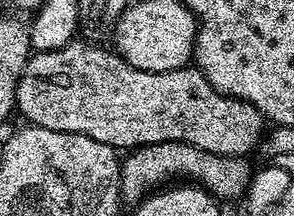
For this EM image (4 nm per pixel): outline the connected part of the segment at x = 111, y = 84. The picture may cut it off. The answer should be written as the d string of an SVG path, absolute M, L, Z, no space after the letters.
M74 40L68 42L63 48L55 48L54 50L42 50L34 53L30 57L28 64L25 66L24 72L17 85L17 105L16 113L25 117L26 123L34 126L42 126L43 128L51 128L55 132L71 132L72 134L82 134L83 136L91 136L91 140L99 140L99 144L107 144L118 152L128 152L139 146L150 146L151 144L159 144L160 142L182 142L183 144L191 144L195 148L203 148L203 152L211 152L219 156L231 156L239 158L249 156L258 149L259 143L267 130L267 119L265 115L259 112L259 108L255 108L249 102L244 102L238 98L232 98L226 94L221 94L207 80L207 76L196 68L186 68L184 70L168 70L167 72L147 72L135 68L131 64L127 64L125 59L116 52L108 54L100 45L90 44L85 40Z

